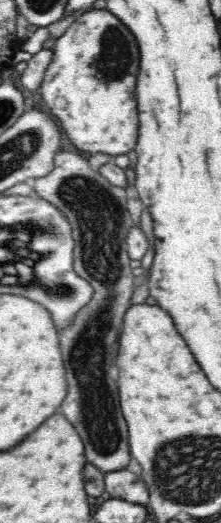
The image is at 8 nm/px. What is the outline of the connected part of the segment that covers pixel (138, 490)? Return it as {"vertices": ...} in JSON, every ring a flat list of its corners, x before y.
{"vertices":[[129,470,104,474,105,490,109,492,111,499,123,499,145,506,148,504,149,492,143,484,144,481,138,475]]}

